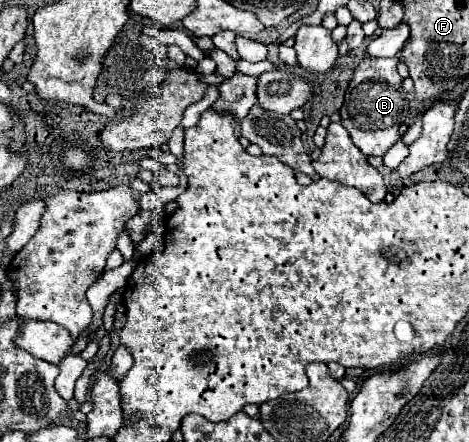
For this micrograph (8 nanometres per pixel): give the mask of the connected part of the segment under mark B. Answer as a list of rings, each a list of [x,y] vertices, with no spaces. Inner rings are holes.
[[[363,58],[363,62],[355,68],[355,76],[353,80],[349,82],[349,88],[347,88],[347,94],[345,94],[345,102],[339,110],[341,114],[341,124],[347,128],[353,144],[363,150],[367,156],[383,156],[395,142],[401,140],[401,132],[399,132],[399,126],[403,122],[407,122],[407,114],[411,112],[411,106],[409,106],[409,100],[401,88],[401,82],[403,78],[397,74],[397,58]]]

